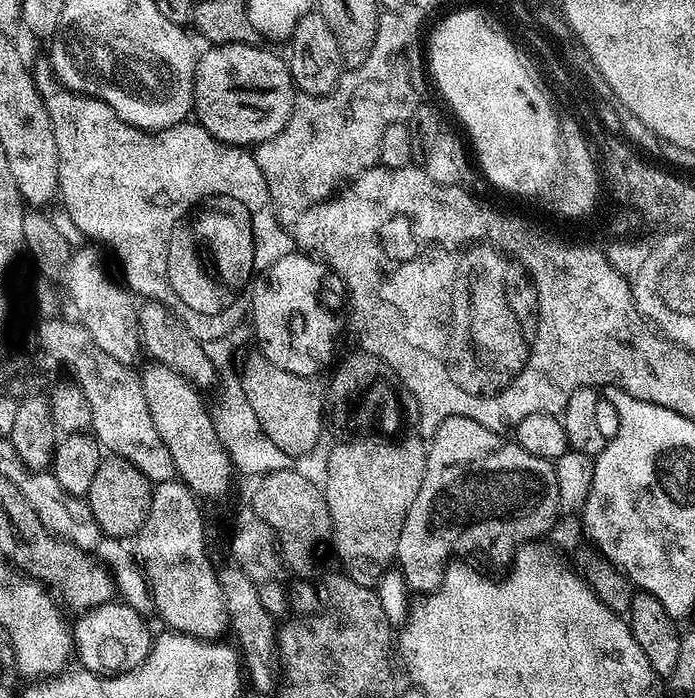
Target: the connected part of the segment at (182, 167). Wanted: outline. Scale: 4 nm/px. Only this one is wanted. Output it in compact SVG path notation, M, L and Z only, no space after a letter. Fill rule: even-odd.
M44 58L44 60L38 61L36 65L33 63L30 71L32 81L36 83L38 94L44 99L44 105L50 114L50 126L54 130L54 146L58 146L58 200L64 203L64 212L72 219L72 224L78 231L112 244L117 258L120 259L121 266L124 267L125 277L123 276L123 279L126 281L127 287L137 297L162 301L167 298L168 283L161 281L161 278L165 278L164 274L170 266L170 238L174 238L176 228L178 228L178 236L184 236L192 242L192 254L194 254L194 260L196 260L194 264L198 264L200 274L206 276L206 280L225 279L232 281L232 284L240 284L241 280L250 282L248 272L252 272L252 268L260 268L267 272L270 266L274 266L274 262L278 262L278 258L286 258L286 254L294 251L292 233L277 220L272 199L266 190L266 178L262 178L262 170L258 170L258 162L251 151L235 144L223 144L222 141L213 138L198 122L175 124L172 128L159 130L136 128L133 124L128 124L122 118L118 118L118 114L114 114L114 110L110 106L106 106L106 102L96 100L93 96L83 96L80 92L72 92L64 87L52 73L51 59ZM200 236L204 236L204 240L208 240L208 244L212 244L212 252L216 252L216 264L204 264L200 246L196 246L196 244L200 244Z

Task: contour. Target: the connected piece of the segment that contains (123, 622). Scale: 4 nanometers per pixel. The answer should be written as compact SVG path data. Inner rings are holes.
M109 602L100 604L97 608L90 608L79 613L76 629L70 632L74 641L74 652L80 655L79 663L89 672L97 674L115 674L129 672L136 668L148 657L152 649L153 633L148 633L144 625L145 617L135 612L133 608L123 602Z

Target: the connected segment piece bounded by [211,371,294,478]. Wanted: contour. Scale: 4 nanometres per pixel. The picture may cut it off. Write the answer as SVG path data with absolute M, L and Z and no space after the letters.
M221 371L218 384L219 382L224 389L221 390L220 397L216 400L216 408L214 404L211 409L212 422L228 459L232 462L233 469L237 473L245 472L248 476L259 478L274 470L293 467L293 457L278 450L278 446L274 446L270 438L266 438L262 426L258 426L258 418L254 418L254 410L250 410L250 402L246 402L244 392L240 389L239 375L235 371Z

